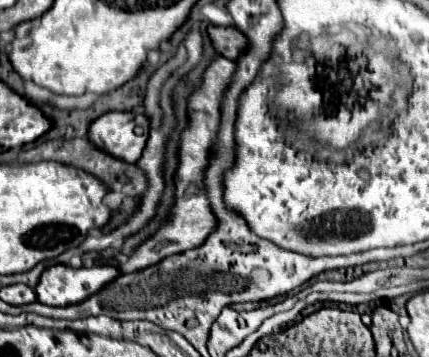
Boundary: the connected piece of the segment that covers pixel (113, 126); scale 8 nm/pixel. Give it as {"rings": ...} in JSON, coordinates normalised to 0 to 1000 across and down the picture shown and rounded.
{"rings":[[[249,314],[212,342],[207,392],[254,437],[315,459],[343,398],[347,342],[333,319]]]}

